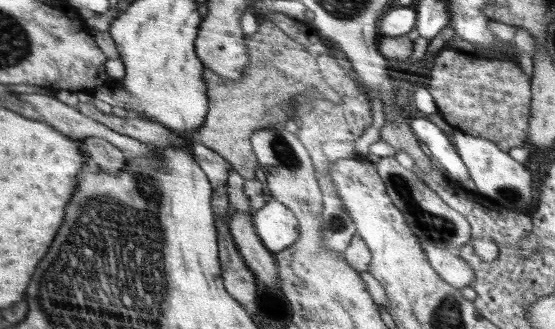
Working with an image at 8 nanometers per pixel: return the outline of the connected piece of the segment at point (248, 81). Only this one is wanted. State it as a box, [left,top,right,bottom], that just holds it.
[193,21,341,180]

